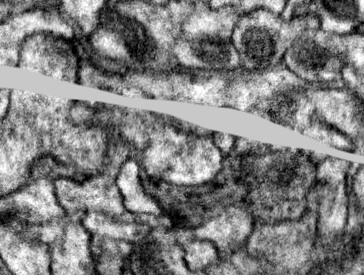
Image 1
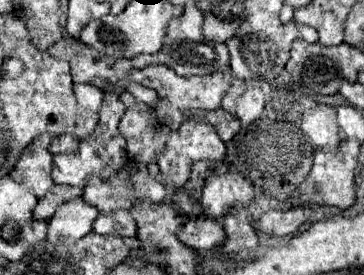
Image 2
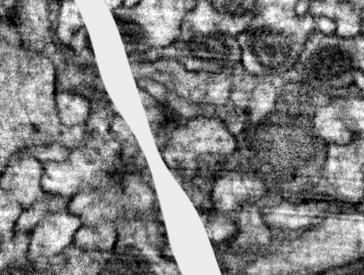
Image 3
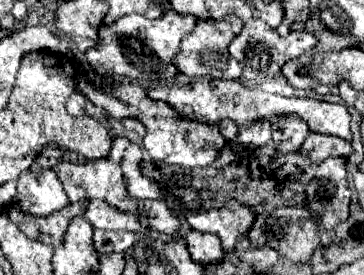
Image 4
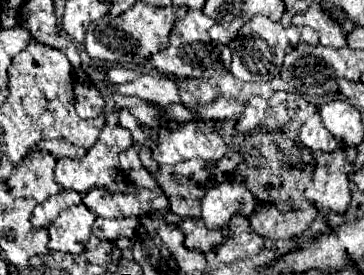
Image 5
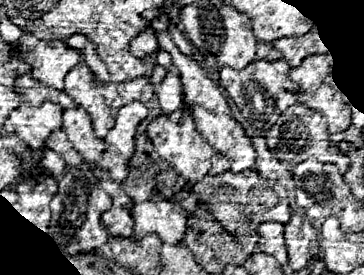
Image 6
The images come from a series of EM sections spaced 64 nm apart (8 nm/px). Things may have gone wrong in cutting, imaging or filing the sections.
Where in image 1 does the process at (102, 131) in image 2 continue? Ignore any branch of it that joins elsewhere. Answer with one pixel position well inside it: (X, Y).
(99, 194)

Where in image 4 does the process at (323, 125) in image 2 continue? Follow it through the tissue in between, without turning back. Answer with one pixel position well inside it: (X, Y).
(319, 147)

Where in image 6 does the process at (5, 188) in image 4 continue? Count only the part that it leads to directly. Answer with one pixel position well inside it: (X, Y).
(6, 30)

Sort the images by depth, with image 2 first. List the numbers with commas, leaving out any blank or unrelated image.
2, 3, 5, 6, 1, 4

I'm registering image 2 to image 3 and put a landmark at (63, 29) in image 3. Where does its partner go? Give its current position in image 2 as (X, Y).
(72, 24)

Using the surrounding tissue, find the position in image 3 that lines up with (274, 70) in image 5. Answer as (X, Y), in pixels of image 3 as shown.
(287, 62)

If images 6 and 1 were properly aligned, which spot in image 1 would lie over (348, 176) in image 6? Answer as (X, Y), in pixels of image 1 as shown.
(325, 24)

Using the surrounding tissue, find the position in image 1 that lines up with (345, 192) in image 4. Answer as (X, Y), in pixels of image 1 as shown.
(344, 198)

